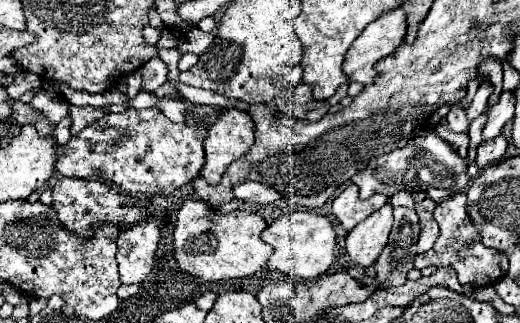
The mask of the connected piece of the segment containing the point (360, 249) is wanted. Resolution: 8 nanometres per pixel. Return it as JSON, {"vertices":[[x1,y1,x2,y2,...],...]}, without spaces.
{"vertices":[[388,202,374,214,370,214,364,222,354,226,346,236,346,252,352,262,360,266,374,264,388,242,392,222,392,204]]}

